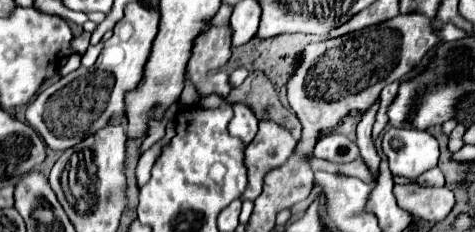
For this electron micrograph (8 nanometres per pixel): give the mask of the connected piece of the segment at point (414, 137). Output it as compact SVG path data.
M386 129L382 151L388 157L390 171L396 177L418 179L438 165L438 141L428 131Z

